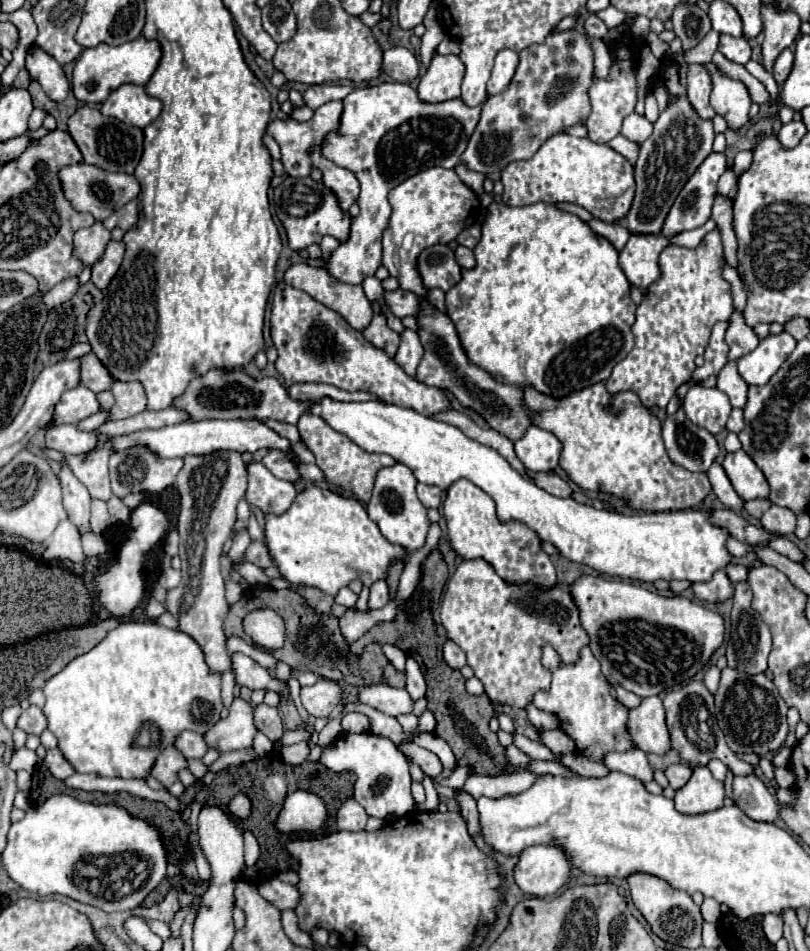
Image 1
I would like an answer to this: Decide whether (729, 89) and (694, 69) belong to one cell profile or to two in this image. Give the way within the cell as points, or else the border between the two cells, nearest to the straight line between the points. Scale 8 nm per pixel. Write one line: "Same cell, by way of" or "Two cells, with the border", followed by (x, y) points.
Two cells, with the border (704, 64), (712, 76), (713, 91), (711, 92), (710, 103), (711, 106), (715, 109), (716, 113)

